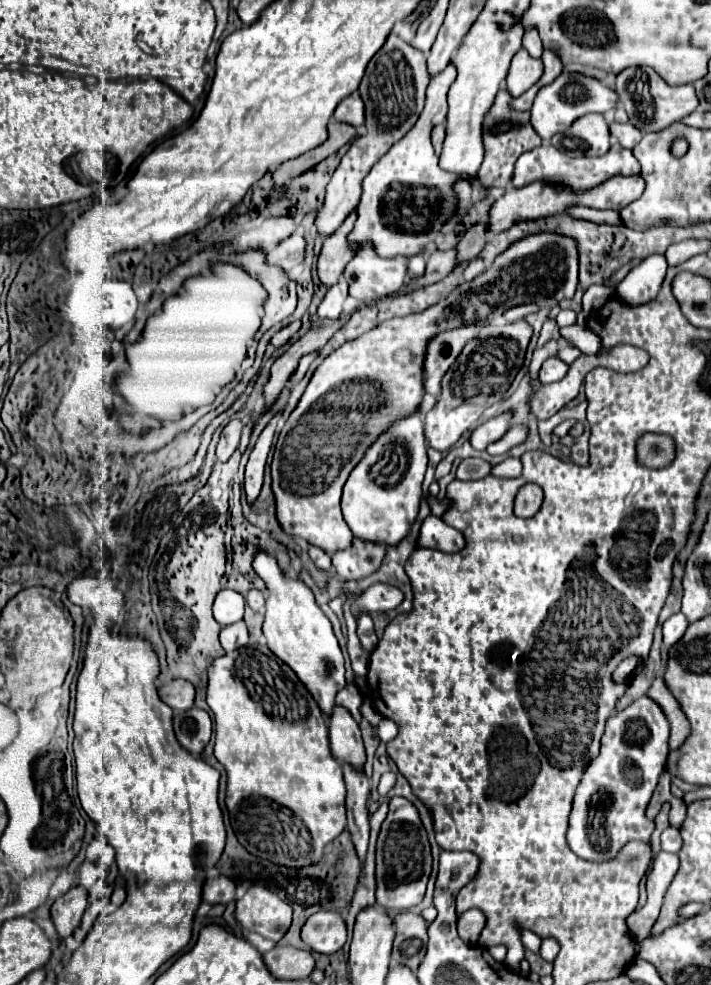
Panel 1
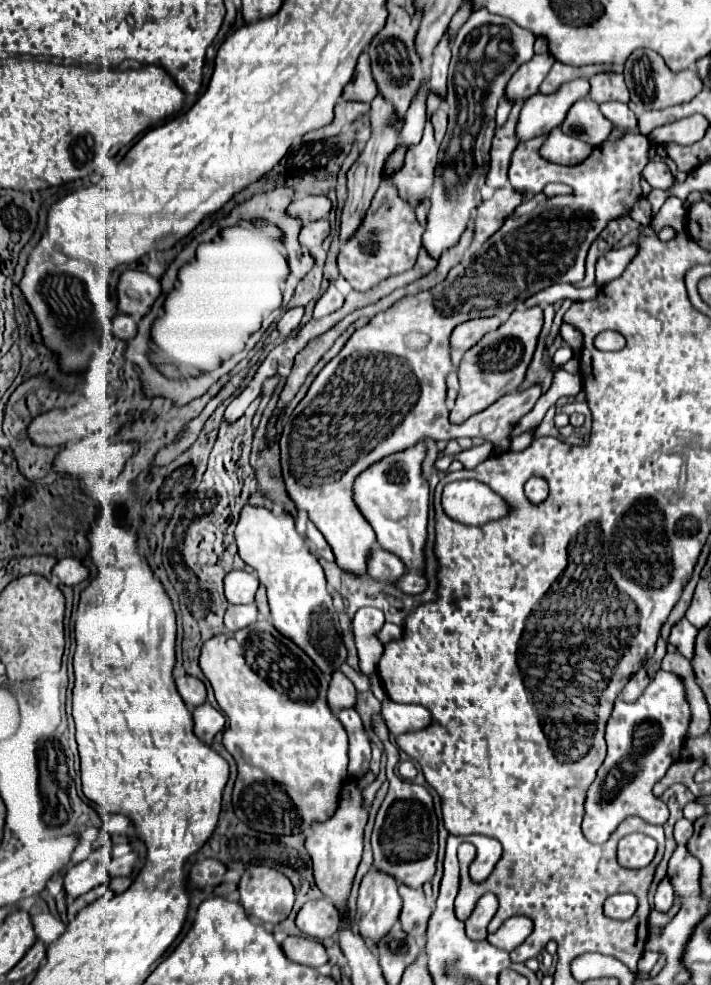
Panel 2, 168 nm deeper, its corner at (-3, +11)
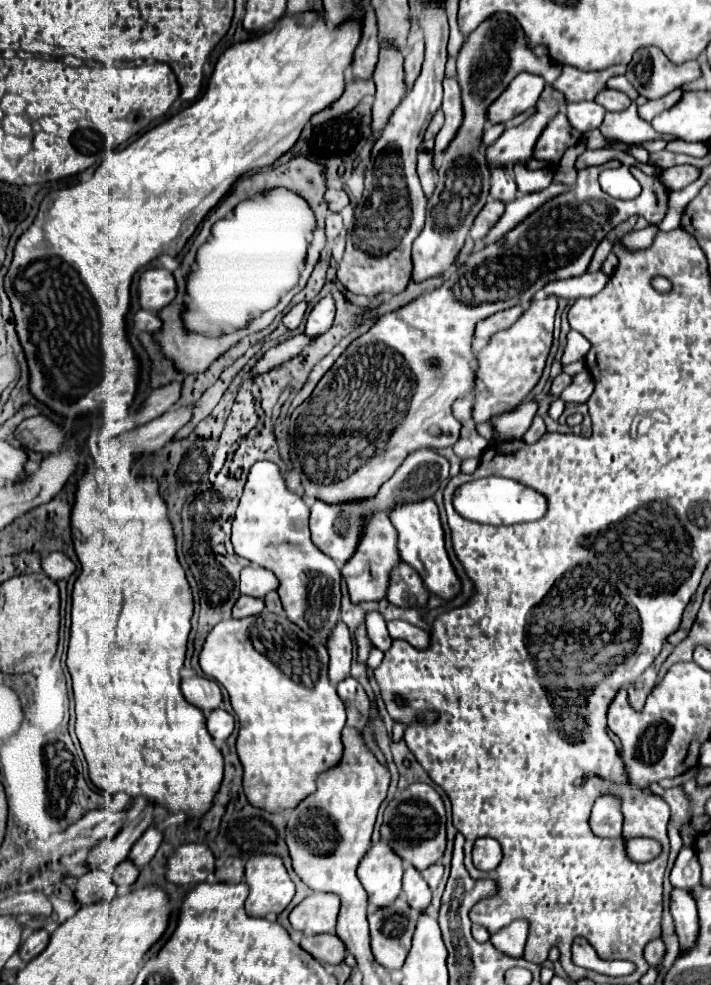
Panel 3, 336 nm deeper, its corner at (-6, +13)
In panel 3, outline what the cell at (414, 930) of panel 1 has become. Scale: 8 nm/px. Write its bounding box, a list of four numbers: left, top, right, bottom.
[402,864,432,912]

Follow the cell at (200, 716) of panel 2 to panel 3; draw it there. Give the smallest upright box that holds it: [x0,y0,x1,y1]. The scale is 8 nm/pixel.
[206,708,234,742]

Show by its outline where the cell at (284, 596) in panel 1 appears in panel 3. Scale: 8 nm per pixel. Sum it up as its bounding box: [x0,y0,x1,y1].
[232,460,342,642]

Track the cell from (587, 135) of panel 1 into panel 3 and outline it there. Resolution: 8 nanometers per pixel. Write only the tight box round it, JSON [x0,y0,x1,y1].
[568,102,604,132]

